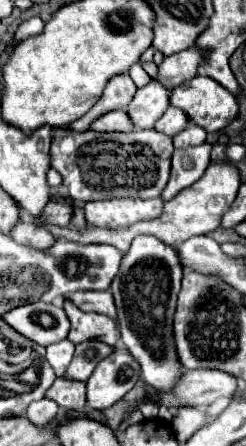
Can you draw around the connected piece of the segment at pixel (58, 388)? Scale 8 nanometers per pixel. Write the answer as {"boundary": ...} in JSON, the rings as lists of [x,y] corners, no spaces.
{"boundary":[[[58,377],[46,391],[46,397],[56,401],[60,409],[84,409],[86,407],[86,385],[68,377]]]}

